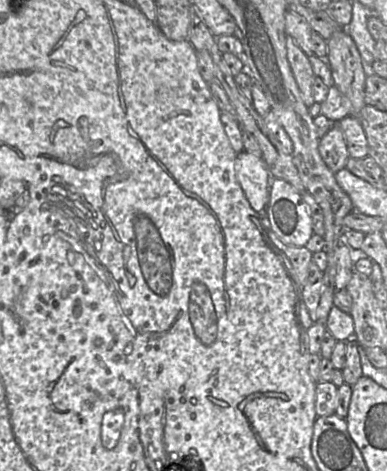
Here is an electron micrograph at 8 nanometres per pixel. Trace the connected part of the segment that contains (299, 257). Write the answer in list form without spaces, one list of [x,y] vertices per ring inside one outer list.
[[[267,228],[267,233],[270,237],[270,245],[282,258],[283,266],[290,280],[293,283],[301,281],[298,288],[304,288],[313,253],[305,246],[295,247],[282,243],[270,228]]]

